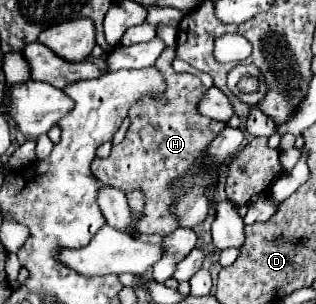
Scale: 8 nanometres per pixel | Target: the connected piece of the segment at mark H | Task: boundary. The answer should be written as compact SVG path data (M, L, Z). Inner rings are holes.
M165 48L155 63L167 80L165 96L139 100L131 110L131 124L127 128L125 140L111 148L111 154L103 160L95 158L91 172L103 186L121 188L123 192L141 190L145 196L145 212L137 220L139 234L159 234L169 236L177 228L177 220L169 214L169 180L175 180L179 174L187 172L191 164L203 154L205 144L213 140L223 128L225 122L209 120L197 112L197 100L205 94L205 88L197 76L177 74L171 66L175 58L175 48Z

